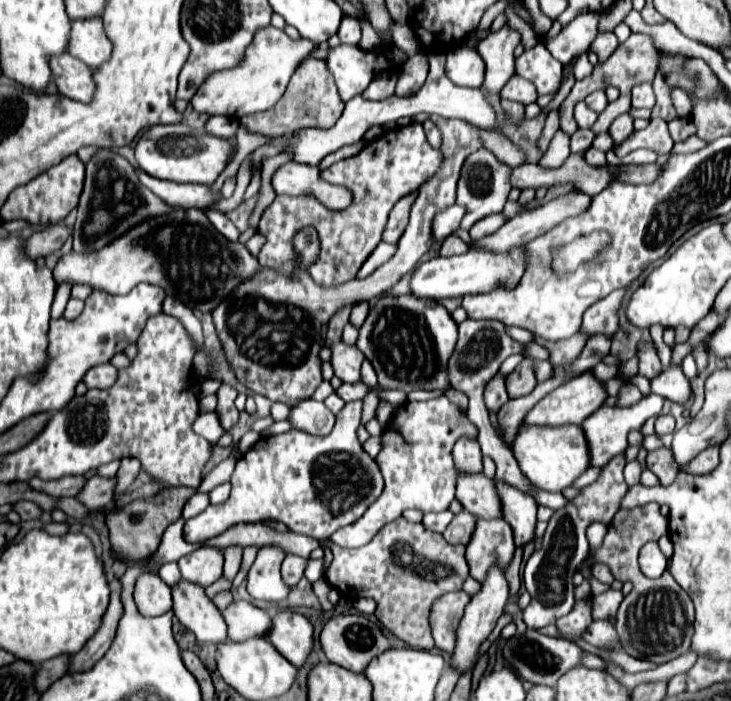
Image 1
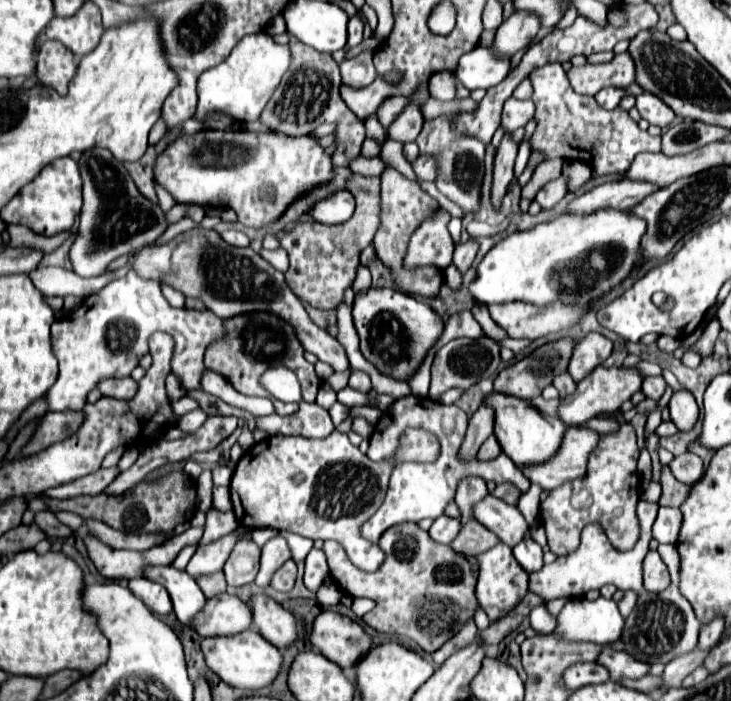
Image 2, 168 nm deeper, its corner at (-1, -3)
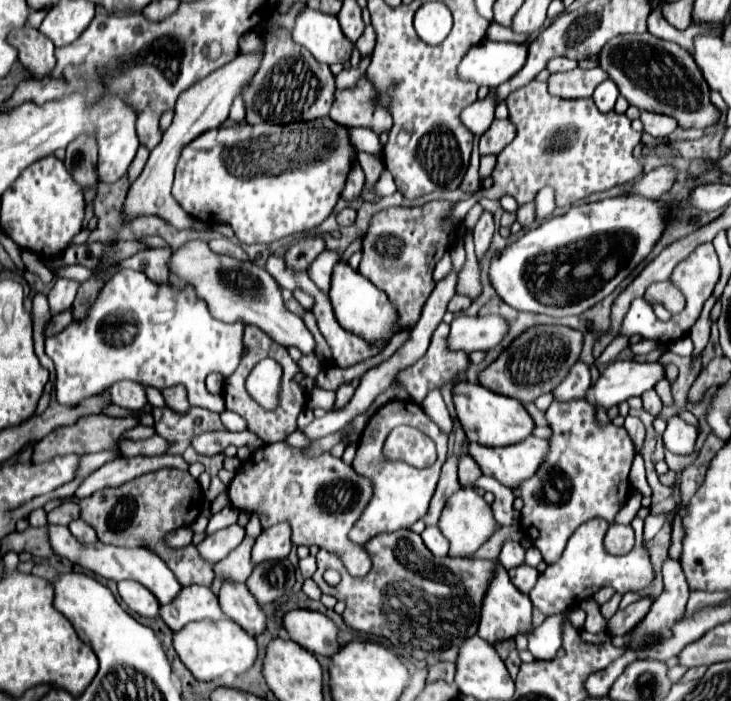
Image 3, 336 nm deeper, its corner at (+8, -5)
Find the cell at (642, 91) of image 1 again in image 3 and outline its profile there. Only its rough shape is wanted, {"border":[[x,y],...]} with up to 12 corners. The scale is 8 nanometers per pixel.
{"border":[[641,112],[645,132],[665,138],[677,120],[665,114]]}

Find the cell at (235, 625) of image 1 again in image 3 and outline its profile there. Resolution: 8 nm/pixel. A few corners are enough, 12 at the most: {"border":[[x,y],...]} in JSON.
{"border":[[207,586],[181,588],[159,616],[173,630],[195,620],[221,620]]}

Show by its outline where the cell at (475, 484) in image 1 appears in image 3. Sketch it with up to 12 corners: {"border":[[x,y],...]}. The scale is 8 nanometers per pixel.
{"border":[[507,542],[499,564],[509,570],[525,562],[519,542]]}

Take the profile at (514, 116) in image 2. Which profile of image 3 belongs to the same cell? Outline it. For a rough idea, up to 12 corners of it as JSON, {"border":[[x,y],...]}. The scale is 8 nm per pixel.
{"border":[[495,120],[479,140],[479,154],[497,156],[515,138],[509,120]]}

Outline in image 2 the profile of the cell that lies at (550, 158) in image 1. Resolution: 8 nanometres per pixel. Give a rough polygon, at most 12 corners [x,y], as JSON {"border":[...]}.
{"border":[[562,158],[544,160],[521,188],[521,198],[534,200],[538,186],[562,172]]}

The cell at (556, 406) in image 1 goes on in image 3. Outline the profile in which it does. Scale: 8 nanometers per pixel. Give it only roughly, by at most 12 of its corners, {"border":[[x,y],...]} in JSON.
{"border":[[615,360],[587,390],[591,406],[611,408],[665,378],[661,362]]}

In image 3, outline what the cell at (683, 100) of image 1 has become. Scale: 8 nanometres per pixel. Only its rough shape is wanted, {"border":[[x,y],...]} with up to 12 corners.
{"border":[[613,80],[595,88],[593,100],[601,112],[613,110],[619,90]]}

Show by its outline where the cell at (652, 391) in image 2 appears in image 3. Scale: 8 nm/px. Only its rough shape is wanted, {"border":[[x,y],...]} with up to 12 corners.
{"border":[[655,390],[645,392],[643,408],[657,416],[663,404]]}

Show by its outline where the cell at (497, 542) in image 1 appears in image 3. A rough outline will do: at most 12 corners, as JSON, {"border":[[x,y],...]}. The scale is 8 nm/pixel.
{"border":[[501,564],[483,600],[479,636],[531,634],[531,600]]}

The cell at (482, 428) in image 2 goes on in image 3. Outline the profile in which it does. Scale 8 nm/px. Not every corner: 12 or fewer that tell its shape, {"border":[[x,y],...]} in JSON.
{"border":[[447,458],[441,480],[433,494],[425,526],[433,526],[451,494],[461,486],[457,480],[457,460]]}

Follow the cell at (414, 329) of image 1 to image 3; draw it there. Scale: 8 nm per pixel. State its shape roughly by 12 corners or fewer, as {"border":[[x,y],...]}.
{"border":[[349,264],[333,268],[337,322],[369,342],[389,342],[397,310]]}

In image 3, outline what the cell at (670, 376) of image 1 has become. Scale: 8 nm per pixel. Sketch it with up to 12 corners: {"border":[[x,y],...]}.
{"border":[[679,416],[667,422],[663,442],[669,452],[695,452],[697,430]]}

